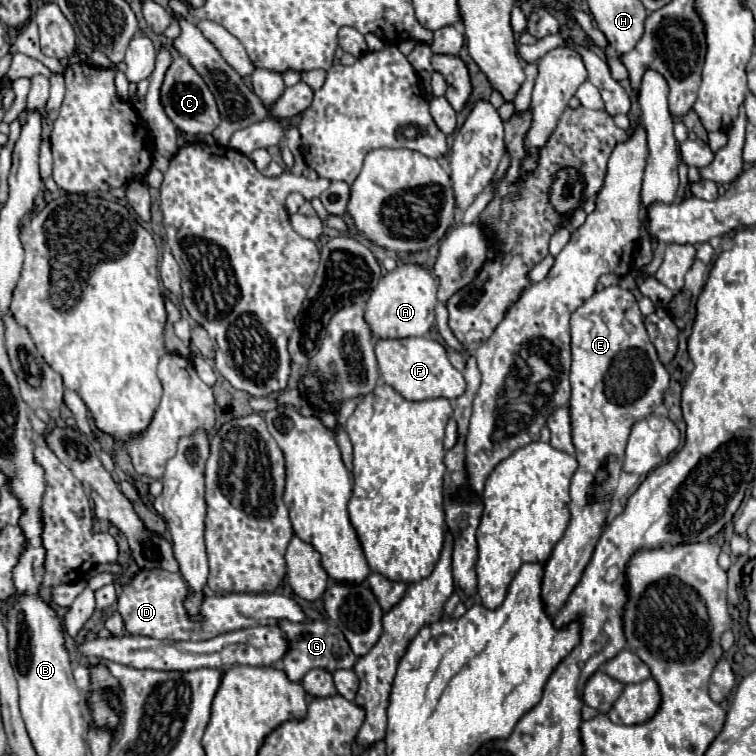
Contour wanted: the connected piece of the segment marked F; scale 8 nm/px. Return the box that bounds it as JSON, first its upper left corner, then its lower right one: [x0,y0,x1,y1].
[376,336,466,400]

